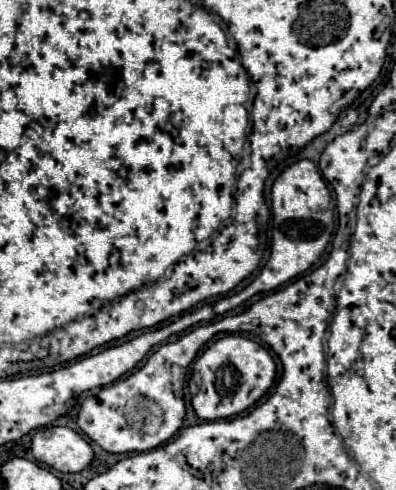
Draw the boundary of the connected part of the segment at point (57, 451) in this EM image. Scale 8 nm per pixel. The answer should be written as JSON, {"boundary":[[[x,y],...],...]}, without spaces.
{"boundary":[[[65,426],[37,430],[31,442],[31,452],[37,462],[47,464],[57,472],[81,472],[93,458],[89,442]]]}

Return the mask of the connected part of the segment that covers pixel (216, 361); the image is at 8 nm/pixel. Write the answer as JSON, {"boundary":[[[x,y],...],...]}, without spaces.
{"boundary":[[[227,334],[211,342],[193,364],[193,370],[189,374],[191,406],[203,420],[229,418],[253,406],[271,388],[273,380],[275,362],[269,352],[249,338]]]}

